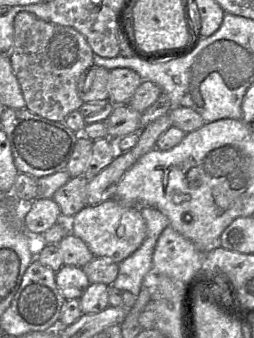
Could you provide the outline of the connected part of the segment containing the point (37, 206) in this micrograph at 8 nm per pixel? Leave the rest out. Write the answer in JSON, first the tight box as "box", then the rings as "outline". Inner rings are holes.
{"box":[24,199,62,235],"outline":[[[35,199],[25,205],[24,225],[27,232],[42,235],[59,221],[62,221],[59,205],[52,199]]]}

